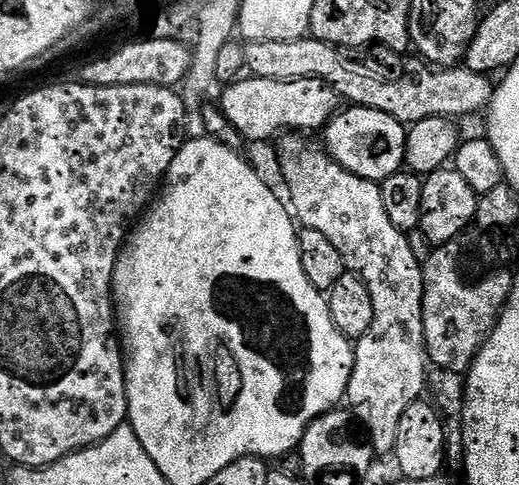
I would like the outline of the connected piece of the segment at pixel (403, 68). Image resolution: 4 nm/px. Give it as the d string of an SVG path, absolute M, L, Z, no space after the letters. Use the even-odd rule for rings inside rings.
M314 38L295 42L250 41L244 46L246 48L242 49L241 56L246 69L254 77L290 81L317 75L331 83L344 101L385 111L406 126L431 117L460 118L463 114L484 111L493 98L495 89L495 84L492 84L492 79L486 74L474 73L466 68L439 68L435 70L437 72L429 72L423 68L424 61L417 56L413 60L413 57L407 56L397 65L397 71L390 78L375 75L381 77L377 78L349 68L338 47ZM251 58L257 58L257 62L253 62ZM413 72L417 72L417 77L412 80Z

